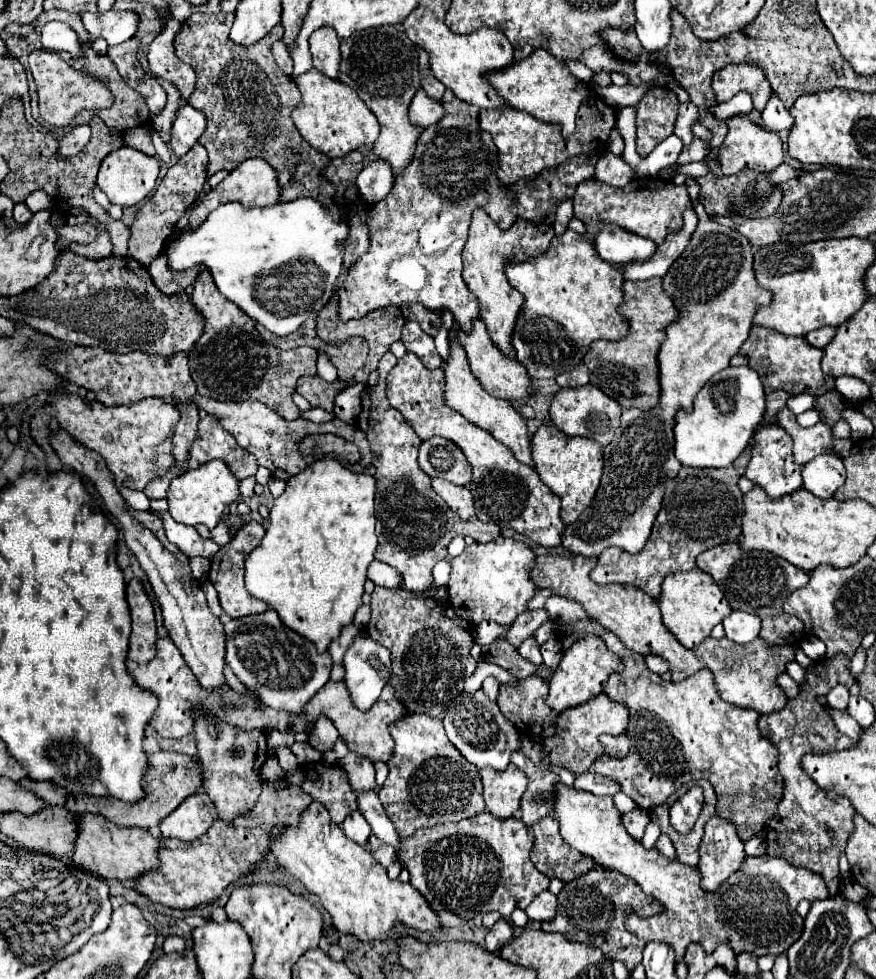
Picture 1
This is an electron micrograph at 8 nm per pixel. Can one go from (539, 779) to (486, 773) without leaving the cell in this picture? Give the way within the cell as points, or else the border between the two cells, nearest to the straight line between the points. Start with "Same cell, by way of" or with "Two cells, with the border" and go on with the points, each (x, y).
Two cells, with the border (511, 763), (514, 763), (522, 770), (529, 780), (528, 787), (521, 799), (519, 814)

